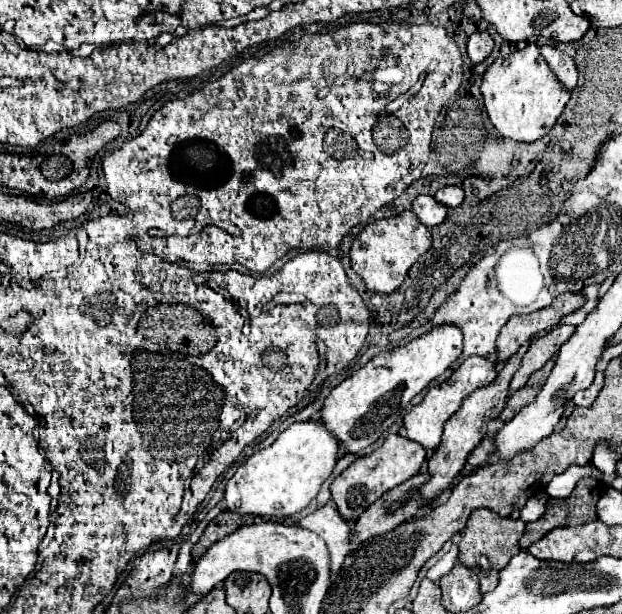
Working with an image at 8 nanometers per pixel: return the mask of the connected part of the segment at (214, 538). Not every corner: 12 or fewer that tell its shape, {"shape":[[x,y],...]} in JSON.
{"shape":[[229,511],[207,525],[191,551],[193,561],[201,559],[213,543],[231,535],[257,517]]}

